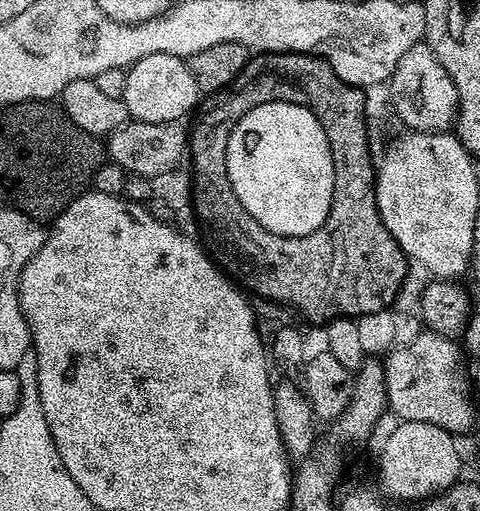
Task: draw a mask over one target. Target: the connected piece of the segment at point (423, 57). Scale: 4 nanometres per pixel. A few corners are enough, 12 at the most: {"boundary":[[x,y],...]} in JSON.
{"boundary":[[426,42],[389,80],[394,118],[412,131],[455,126],[459,94]]}

